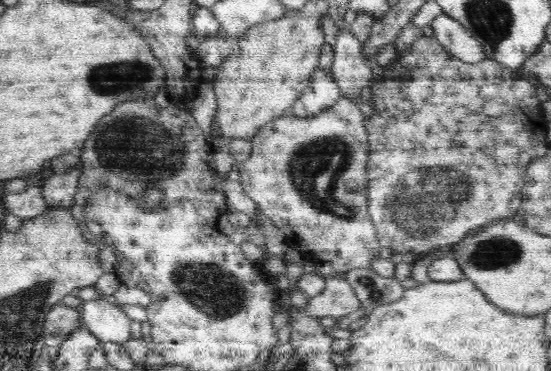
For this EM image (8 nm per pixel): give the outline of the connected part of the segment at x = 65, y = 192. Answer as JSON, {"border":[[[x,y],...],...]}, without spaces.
{"border":[[[74,167],[65,175],[53,174],[41,186],[47,208],[69,208],[77,193],[81,167]]]}

